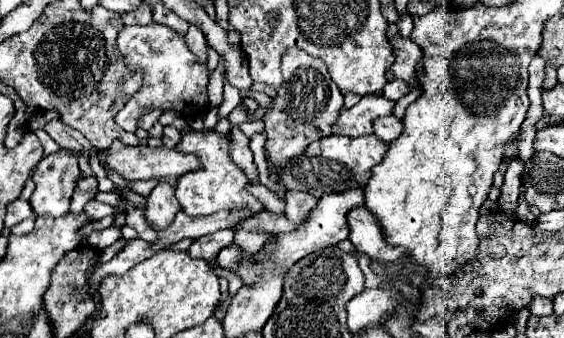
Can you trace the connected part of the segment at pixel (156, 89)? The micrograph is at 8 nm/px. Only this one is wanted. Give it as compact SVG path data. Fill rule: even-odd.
M131 25L123 27L117 37L117 49L121 51L125 65L131 67L131 71L141 71L143 85L139 91L125 103L125 107L117 113L115 121L125 131L135 131L139 119L153 111L179 111L179 113L199 113L209 105L207 99L207 79L209 71L205 65L201 65L193 53L185 45L185 37L177 31L165 27L165 25Z

